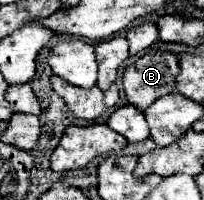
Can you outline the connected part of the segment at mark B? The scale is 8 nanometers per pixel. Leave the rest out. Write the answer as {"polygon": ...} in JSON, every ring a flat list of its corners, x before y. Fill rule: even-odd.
{"polygon":[[150,50,124,70,122,82,126,100,138,110,146,110,154,100,174,94,180,72,178,54,168,50]]}

